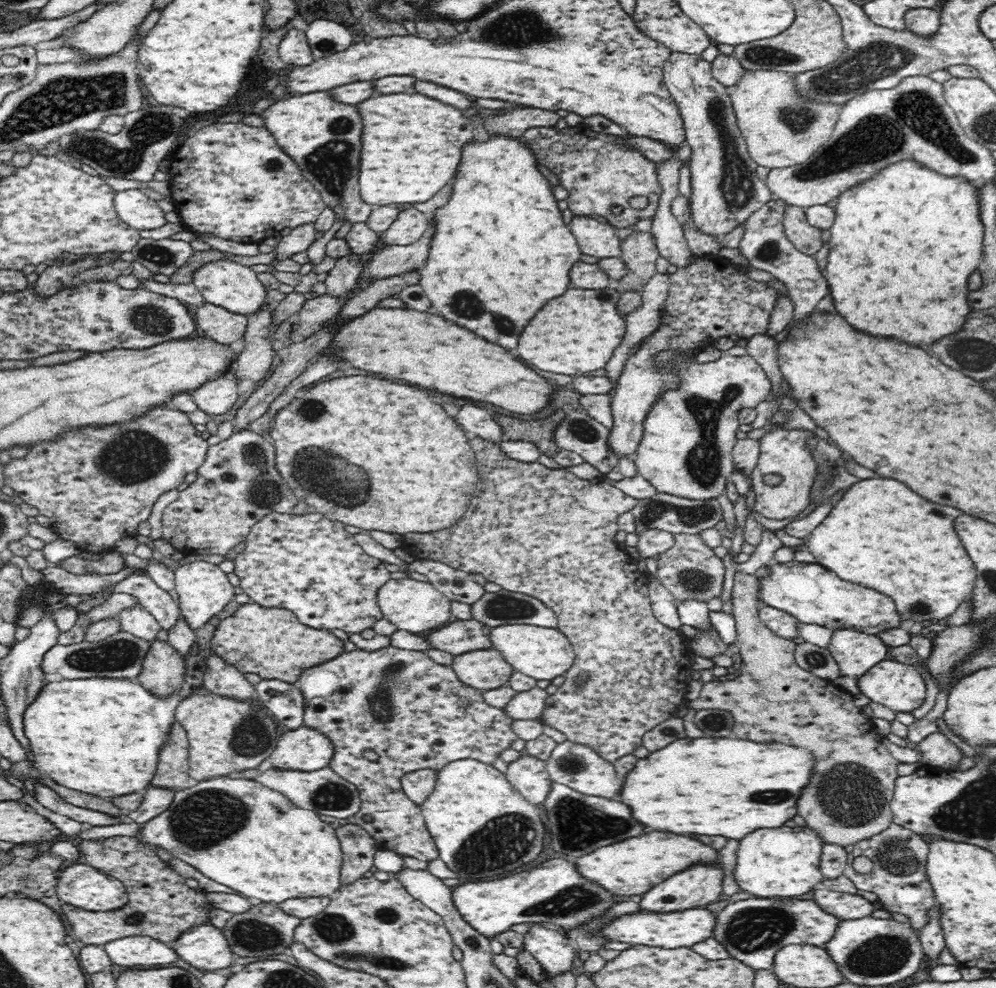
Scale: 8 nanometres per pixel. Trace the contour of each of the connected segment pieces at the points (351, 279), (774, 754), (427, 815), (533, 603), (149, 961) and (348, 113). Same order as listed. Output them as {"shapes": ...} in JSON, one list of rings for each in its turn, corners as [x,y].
{"shapes":[[[[351,252],[347,256],[340,257],[326,277],[326,295],[334,298],[346,297],[346,300],[353,297],[353,290],[357,287],[356,281],[362,273],[362,262],[356,253]]],[[[684,738],[684,740],[676,740],[676,742],[668,744],[666,748],[658,750],[658,752],[652,752],[644,760],[638,760],[636,768],[626,776],[626,784],[620,794],[620,800],[630,806],[632,816],[638,822],[652,826],[652,828],[668,830],[674,834],[708,834],[708,836],[724,836],[724,838],[732,838],[732,840],[742,840],[746,834],[750,834],[758,828],[780,828],[790,818],[796,816],[796,802],[798,802],[800,792],[808,786],[808,782],[812,778],[814,762],[815,756],[805,748],[794,748],[794,746],[786,746],[781,742],[746,742],[746,740],[730,740],[730,738]]],[[[462,759],[449,762],[437,771],[434,790],[428,799],[419,806],[425,819],[427,831],[438,849],[442,860],[460,880],[486,881],[508,878],[516,870],[536,860],[544,844],[544,824],[540,820],[537,805],[527,802],[505,774],[492,765],[474,760]]],[[[488,592],[471,606],[473,619],[491,628],[511,624],[530,624],[557,628],[556,613],[532,596],[509,592]]],[[[144,936],[120,938],[102,947],[112,964],[128,969],[156,969],[178,960],[167,944]]],[[[324,91],[292,96],[288,100],[272,104],[266,112],[262,112],[262,118],[266,120],[266,128],[274,134],[280,148],[286,154],[290,154],[300,167],[303,177],[318,189],[323,201],[332,208],[337,217],[353,223],[366,223],[374,207],[364,203],[359,196],[358,166],[360,166],[360,148],[362,148],[362,118],[356,106],[342,104],[334,100],[330,94]]]]}

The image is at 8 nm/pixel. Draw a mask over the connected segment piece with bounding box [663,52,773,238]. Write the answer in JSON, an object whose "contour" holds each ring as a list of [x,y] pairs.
{"contour":[[[670,52],[663,66],[663,83],[678,107],[685,143],[692,148],[692,220],[702,232],[720,238],[773,199],[767,184],[758,177],[758,165],[750,158],[746,141],[738,129],[730,95],[714,79],[711,64],[699,54]]]}

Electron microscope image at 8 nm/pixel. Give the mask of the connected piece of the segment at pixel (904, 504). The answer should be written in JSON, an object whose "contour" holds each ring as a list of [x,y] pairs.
{"contour":[[[872,478],[872,480],[862,480],[857,482],[844,494],[844,498],[834,504],[828,516],[819,524],[806,538],[806,548],[813,554],[816,564],[834,572],[838,578],[862,585],[864,588],[875,590],[878,594],[884,594],[886,597],[894,601],[896,612],[900,615],[900,622],[910,620],[910,622],[926,622],[926,620],[937,620],[948,618],[954,614],[960,604],[967,601],[974,584],[976,582],[976,569],[974,562],[970,560],[968,553],[964,550],[964,545],[958,540],[958,534],[954,532],[954,520],[956,516],[960,516],[960,512],[956,508],[948,508],[948,506],[938,506],[932,502],[926,502],[924,498],[920,498],[918,494],[914,494],[906,484],[896,482],[892,478]]]}

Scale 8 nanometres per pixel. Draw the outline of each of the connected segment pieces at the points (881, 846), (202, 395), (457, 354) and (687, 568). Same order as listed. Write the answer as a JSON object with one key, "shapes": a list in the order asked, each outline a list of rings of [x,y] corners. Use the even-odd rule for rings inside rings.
{"shapes":[[[[892,823],[887,830],[853,846],[852,852],[848,853],[848,869],[843,876],[850,879],[858,890],[876,894],[878,906],[891,914],[897,912],[905,915],[908,918],[908,925],[914,931],[920,931],[930,920],[929,912],[936,906],[934,891],[926,871],[928,853],[929,845],[922,837]],[[858,856],[865,856],[872,861],[874,867],[870,873],[858,874],[851,869],[854,859]]],[[[231,367],[218,378],[207,381],[191,394],[197,408],[210,414],[228,412],[242,393],[240,382]]],[[[376,308],[368,312],[364,318],[356,318],[348,322],[344,328],[338,330],[334,338],[334,346],[340,348],[340,356],[350,362],[354,368],[362,368],[374,374],[392,376],[398,380],[406,380],[410,384],[418,384],[424,388],[434,388],[442,394],[450,394],[456,398],[468,398],[476,402],[488,402],[494,406],[502,406],[504,410],[516,414],[532,415],[545,409],[552,402],[552,395],[556,390],[546,378],[536,374],[532,368],[522,364],[520,360],[512,358],[508,350],[486,342],[484,338],[476,336],[474,332],[456,326],[440,316],[418,312],[418,310],[404,310],[404,308]]],[[[675,534],[675,543],[666,552],[659,554],[653,570],[657,579],[669,590],[676,601],[710,601],[720,597],[724,582],[724,562],[706,547],[697,534]]]]}

